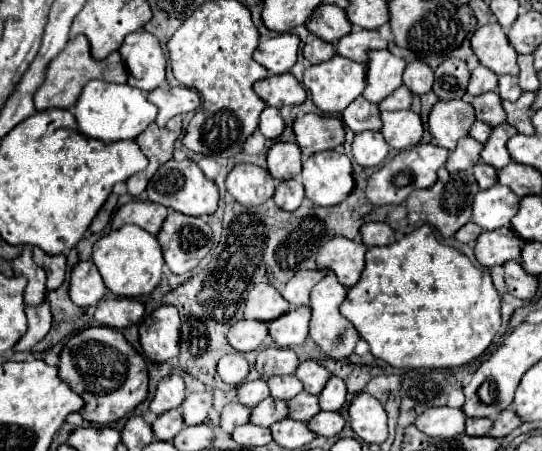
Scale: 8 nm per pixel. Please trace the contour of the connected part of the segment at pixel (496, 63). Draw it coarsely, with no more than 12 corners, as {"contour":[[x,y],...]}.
{"contour":[[496,21],[470,45],[496,75],[518,75],[514,47]]}

